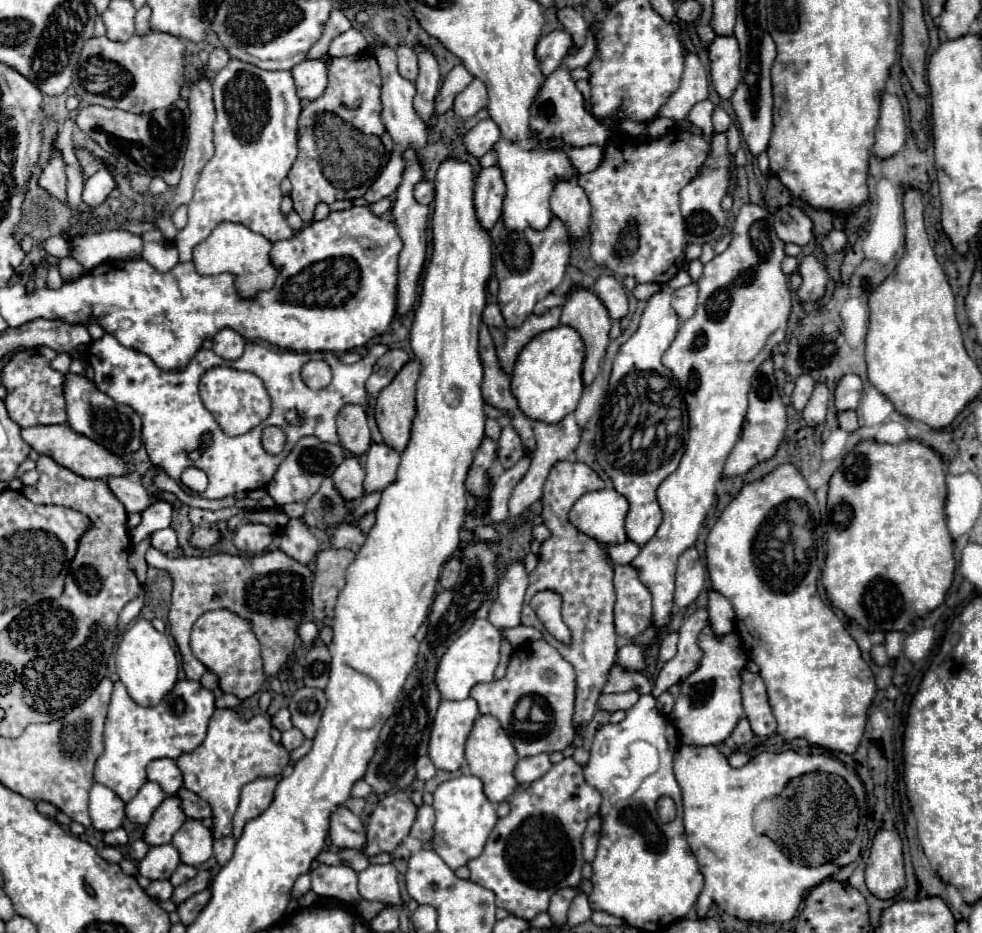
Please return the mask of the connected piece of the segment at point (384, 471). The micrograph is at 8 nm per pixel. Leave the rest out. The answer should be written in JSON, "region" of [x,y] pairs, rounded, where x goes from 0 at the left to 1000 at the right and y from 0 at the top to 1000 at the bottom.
{"region":[[[380,474],[374,484],[374,497],[372,497],[372,527],[390,525],[394,519],[402,514],[402,506],[406,499],[406,484],[400,482],[394,476]]]}

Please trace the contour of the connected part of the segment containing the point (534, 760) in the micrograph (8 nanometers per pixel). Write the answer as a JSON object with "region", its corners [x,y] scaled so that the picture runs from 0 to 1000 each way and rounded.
{"region":[[[557,808],[531,812],[524,821],[524,836],[529,840],[541,840],[541,838],[549,836],[559,823],[561,823],[561,817],[559,817]]]}

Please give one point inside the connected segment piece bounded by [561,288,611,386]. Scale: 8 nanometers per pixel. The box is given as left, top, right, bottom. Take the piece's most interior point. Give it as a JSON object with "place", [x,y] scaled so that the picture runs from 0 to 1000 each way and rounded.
{"place":[594,332]}

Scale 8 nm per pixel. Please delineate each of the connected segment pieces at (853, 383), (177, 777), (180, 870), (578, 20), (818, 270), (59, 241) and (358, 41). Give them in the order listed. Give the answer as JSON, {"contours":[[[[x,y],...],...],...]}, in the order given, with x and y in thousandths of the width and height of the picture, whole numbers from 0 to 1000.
{"contours":[[[[860,401],[852,416],[850,416],[850,437],[856,439],[871,439],[875,435],[875,427],[879,420],[879,409],[873,401]]],[[[160,812],[150,821],[150,834],[160,838],[170,853],[176,853],[186,842],[184,825],[174,812]]],[[[182,926],[182,928],[180,928],[180,932],[178,932],[178,935],[176,935],[176,939],[174,939],[174,947],[176,947],[176,950],[182,950],[182,947],[190,945],[192,941],[197,941],[199,937],[201,937],[201,930],[199,930],[199,928]]],[[[573,6],[573,11],[567,11],[567,19],[575,28],[575,32],[584,39],[586,54],[592,51],[596,45],[596,39],[598,39],[598,24],[594,21],[594,17],[586,9]]],[[[820,274],[814,283],[814,294],[818,296],[818,304],[814,309],[814,319],[816,322],[834,322],[840,313],[840,304],[842,304],[842,292],[840,285],[828,274]]],[[[61,253],[51,254],[43,259],[42,265],[47,272],[57,274],[60,278],[71,273],[68,258]]],[[[355,30],[351,36],[345,36],[337,49],[335,49],[335,60],[359,60],[366,58],[374,51],[372,39],[364,30]]]]}

